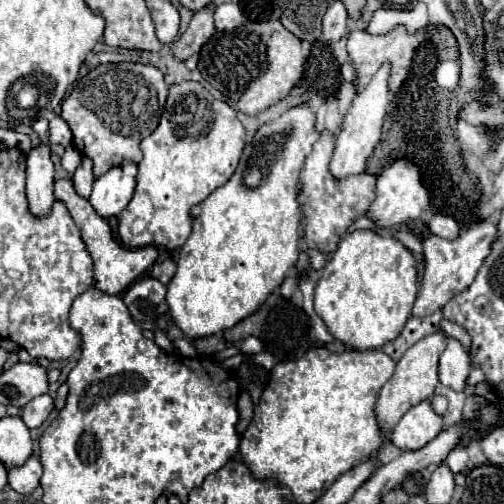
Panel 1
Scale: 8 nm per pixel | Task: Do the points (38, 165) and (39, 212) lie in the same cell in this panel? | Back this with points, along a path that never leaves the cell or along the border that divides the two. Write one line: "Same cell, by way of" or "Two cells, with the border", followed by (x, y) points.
Same cell, by way of (35, 203)

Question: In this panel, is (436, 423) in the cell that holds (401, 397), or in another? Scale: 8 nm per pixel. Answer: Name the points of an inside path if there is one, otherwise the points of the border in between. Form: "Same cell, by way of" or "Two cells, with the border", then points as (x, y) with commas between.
Two cells, with the border (388, 436), (402, 419), (402, 416), (412, 406), (430, 399)

